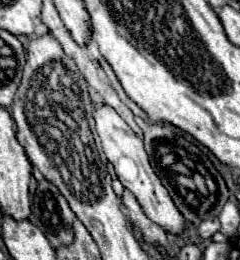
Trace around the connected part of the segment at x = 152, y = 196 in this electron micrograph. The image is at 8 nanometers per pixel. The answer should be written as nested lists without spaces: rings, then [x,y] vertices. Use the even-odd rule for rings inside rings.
[[[101,104],[101,106],[95,106],[93,110],[93,118],[95,118],[95,130],[101,138],[101,146],[103,146],[103,152],[107,156],[107,160],[115,166],[115,172],[121,180],[121,184],[131,190],[135,194],[135,198],[139,200],[141,208],[145,210],[145,214],[157,222],[159,226],[163,226],[167,232],[171,234],[181,234],[183,232],[183,226],[185,226],[185,220],[181,216],[181,212],[175,208],[169,192],[165,190],[165,186],[161,184],[159,176],[153,172],[151,164],[149,164],[149,158],[147,158],[147,152],[143,148],[143,140],[125,124],[125,120],[107,104]]]

